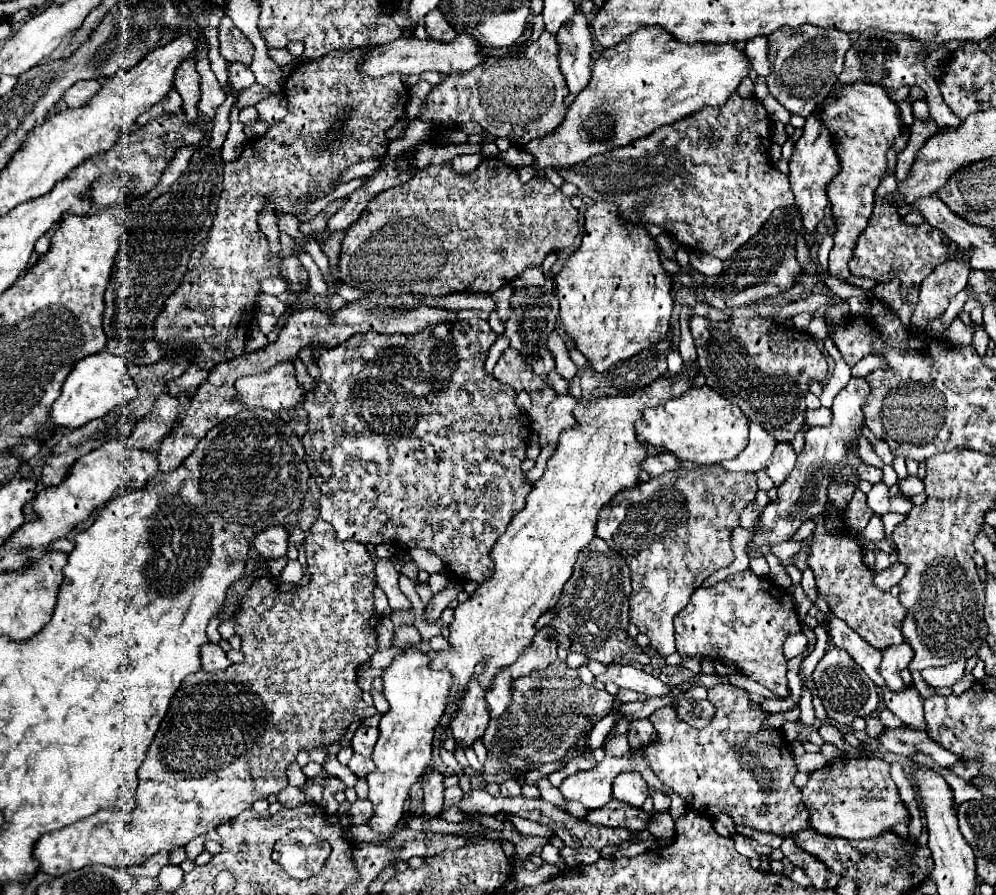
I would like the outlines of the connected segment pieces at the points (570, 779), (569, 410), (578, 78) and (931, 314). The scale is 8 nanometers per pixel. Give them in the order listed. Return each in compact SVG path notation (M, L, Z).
M631 748L631 750L629 750L625 756L621 756L621 758L605 756L605 760L603 760L603 762L599 762L593 770L585 770L585 772L577 772L577 774L567 776L567 778L563 780L563 784L559 786L559 790L561 790L563 798L567 798L567 800L575 800L575 802L581 802L587 810L603 808L603 806L611 800L611 784L613 784L615 776L617 776L617 774L621 774L621 772L625 772L625 770L637 770L637 772L642 775L648 786L659 789L671 796L671 816L673 816L673 820L677 820L677 818L685 812L685 808L687 808L685 801L661 783L656 774L651 770L649 764L643 760L643 752L641 752L641 750L635 750L635 748Z
M561 394L561 396L555 396L555 400L545 408L533 406L527 410L527 416L531 420L531 428L537 432L541 448L555 444L561 430L571 428L575 404L577 402L571 396Z
M573 14L569 24L563 24L557 32L557 42L561 44L561 72L567 80L567 88L577 96L591 78L591 52L593 36L589 32L587 16Z
M969 256L965 260L947 260L947 264L937 266L921 284L911 328L915 332L925 332L927 322L941 316L949 306L949 298L967 286L967 276Z

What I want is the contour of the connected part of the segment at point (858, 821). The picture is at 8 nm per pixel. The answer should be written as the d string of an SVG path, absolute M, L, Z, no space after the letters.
M839 758L809 774L807 786L801 790L803 802L809 810L809 826L825 836L863 840L875 838L883 830L893 828L897 822L909 820L909 812L899 796L899 788L889 776L885 760L865 758Z

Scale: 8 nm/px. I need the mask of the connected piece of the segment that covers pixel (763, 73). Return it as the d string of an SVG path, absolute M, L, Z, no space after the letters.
M757 36L755 40L749 40L745 46L745 52L753 64L753 70L757 76L767 78L769 76L769 58L767 58L767 40L763 36Z

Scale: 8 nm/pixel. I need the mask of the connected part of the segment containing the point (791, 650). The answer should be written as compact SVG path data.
M803 632L799 634L791 634L785 644L783 644L783 654L785 654L785 660L791 660L799 654L805 652L805 646L807 646L807 636Z

